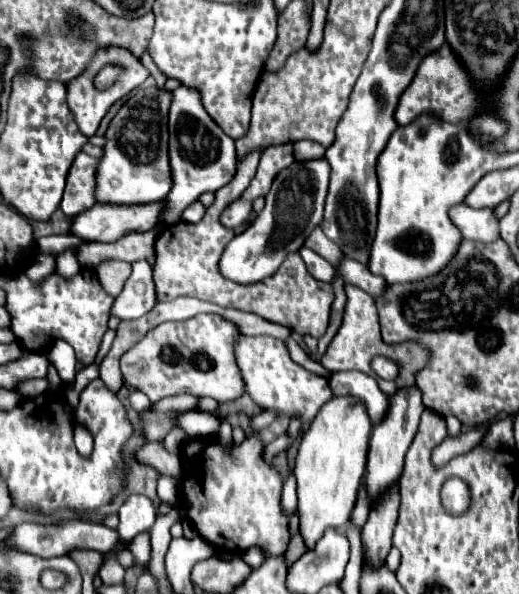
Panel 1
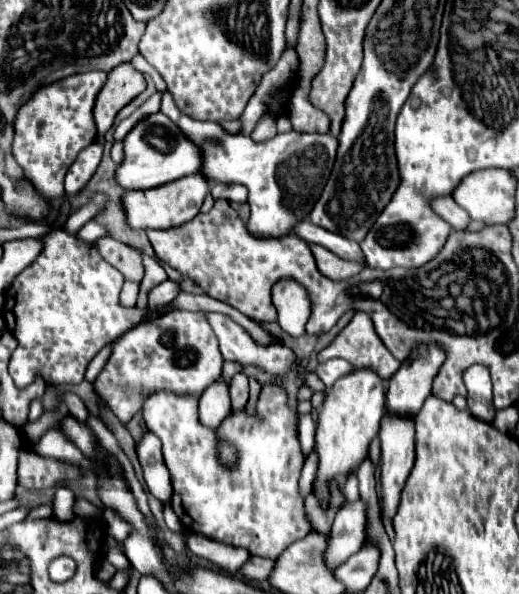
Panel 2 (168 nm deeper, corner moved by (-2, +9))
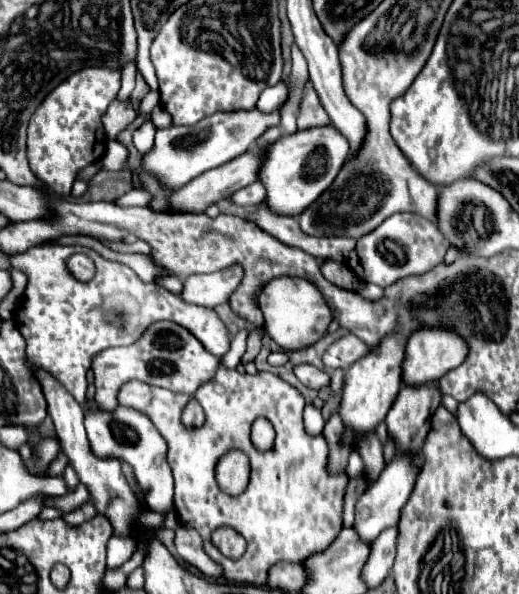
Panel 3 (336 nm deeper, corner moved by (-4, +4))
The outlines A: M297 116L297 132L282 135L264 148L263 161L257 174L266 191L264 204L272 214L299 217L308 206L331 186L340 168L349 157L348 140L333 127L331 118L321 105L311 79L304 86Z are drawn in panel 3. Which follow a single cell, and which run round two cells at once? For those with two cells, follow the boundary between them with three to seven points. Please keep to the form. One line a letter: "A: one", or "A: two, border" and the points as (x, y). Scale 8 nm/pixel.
A: two, border (332, 125), (322, 125), (298, 131)

